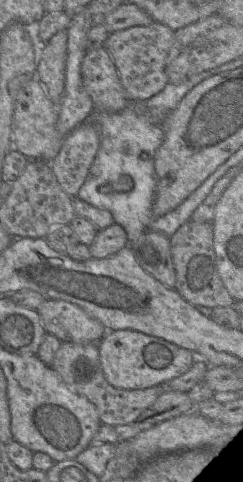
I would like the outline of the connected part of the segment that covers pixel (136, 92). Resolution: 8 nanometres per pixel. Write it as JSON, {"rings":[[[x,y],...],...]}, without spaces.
{"rings":[[[157,22],[110,33],[104,48],[112,58],[130,104],[149,100],[168,84],[166,61],[174,33],[167,26]]]}

